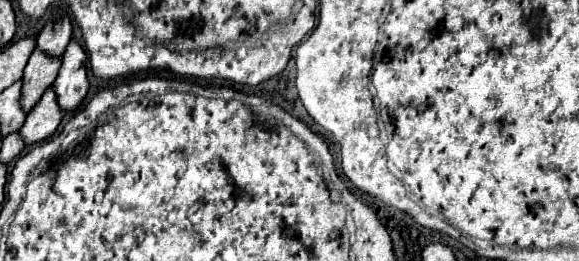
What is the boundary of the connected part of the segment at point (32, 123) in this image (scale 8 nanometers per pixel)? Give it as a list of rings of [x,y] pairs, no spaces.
[[[46,90],[38,106],[34,106],[34,110],[26,116],[20,136],[26,146],[38,144],[42,140],[52,138],[60,122],[62,122],[62,110],[54,98],[54,90]]]

